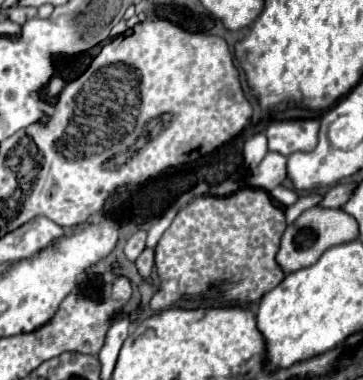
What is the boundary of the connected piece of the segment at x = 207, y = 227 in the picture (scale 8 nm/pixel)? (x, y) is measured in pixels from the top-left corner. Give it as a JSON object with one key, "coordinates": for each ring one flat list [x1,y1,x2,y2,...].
{"coordinates":[[241,188,231,196,195,198,179,210,157,242,155,268,161,284,149,308,153,312,167,310,183,296,203,296,209,302,257,302,285,278,275,262,285,228,283,208,273,206,263,190]]}

